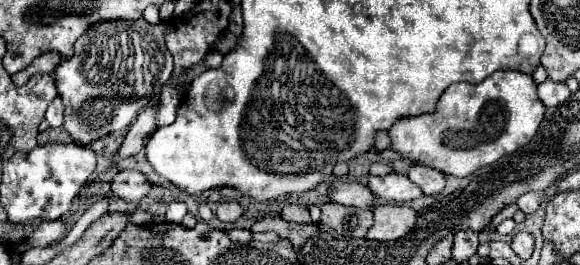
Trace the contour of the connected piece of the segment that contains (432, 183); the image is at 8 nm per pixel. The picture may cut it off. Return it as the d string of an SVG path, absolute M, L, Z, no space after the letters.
M420 163L408 169L408 179L414 181L424 191L424 195L436 195L444 189L444 173Z

